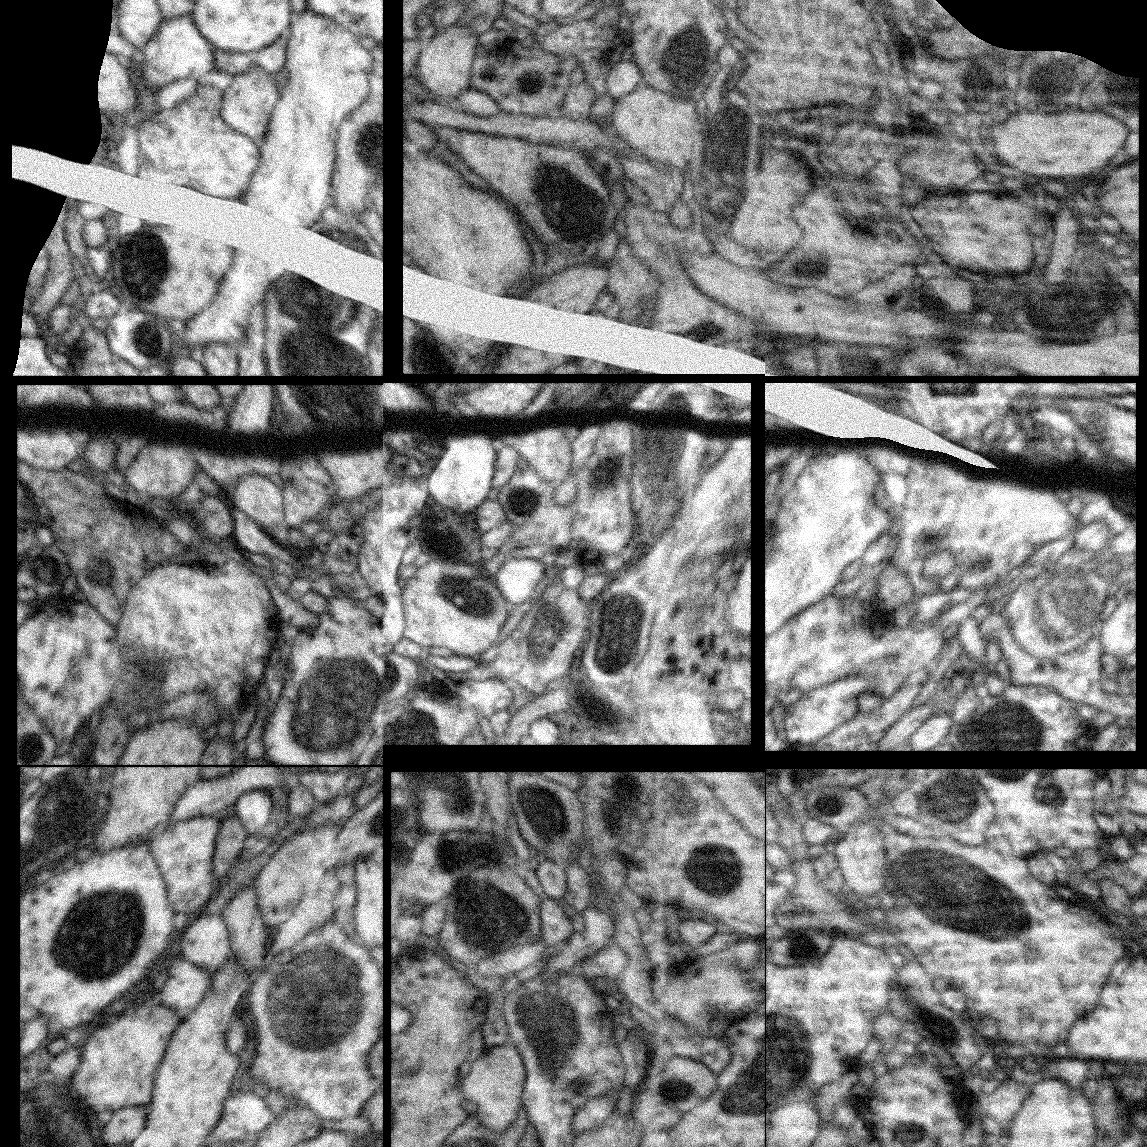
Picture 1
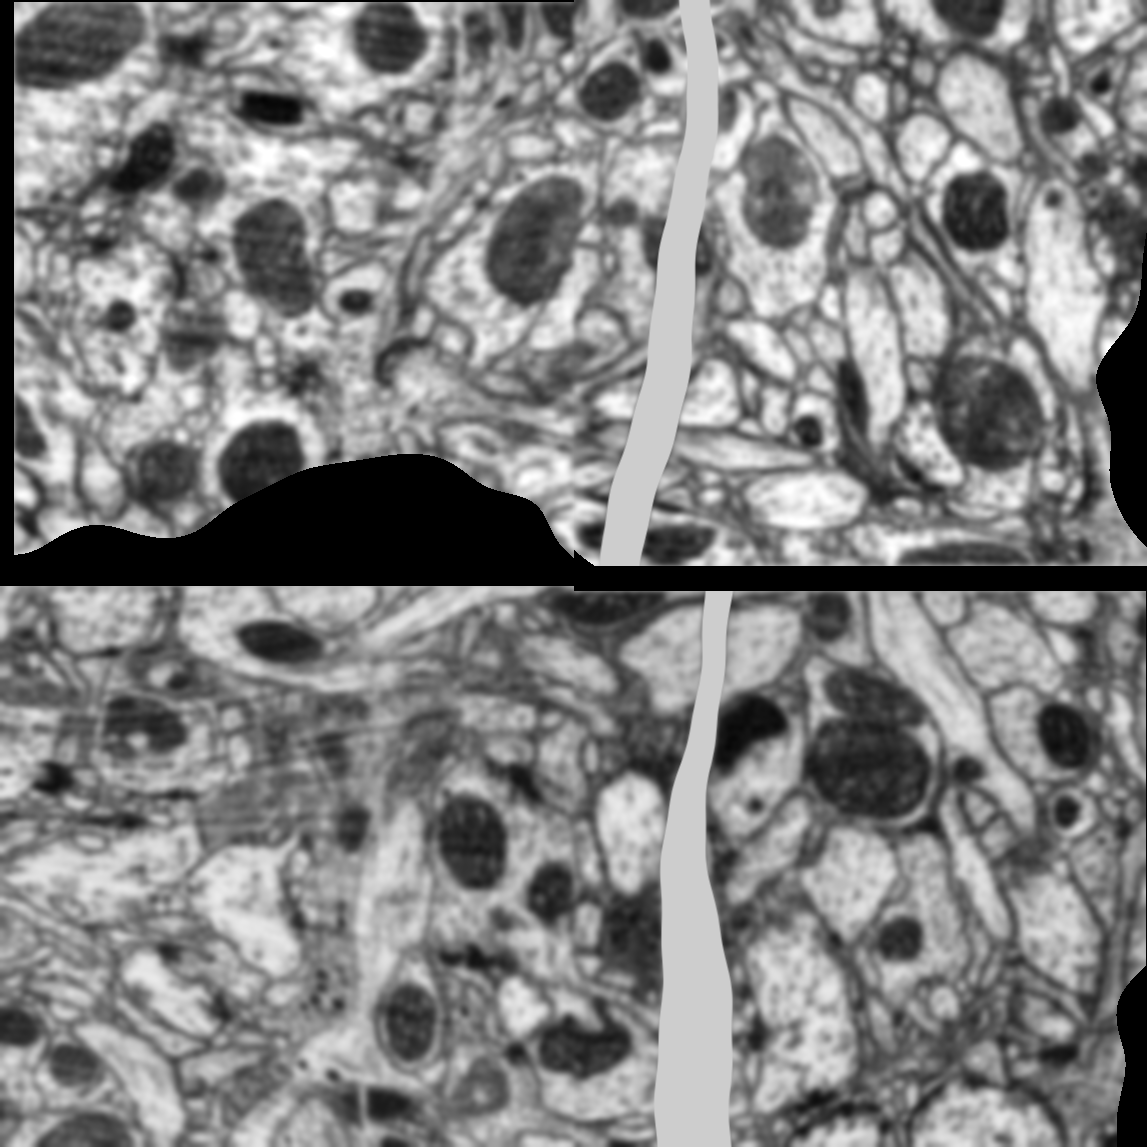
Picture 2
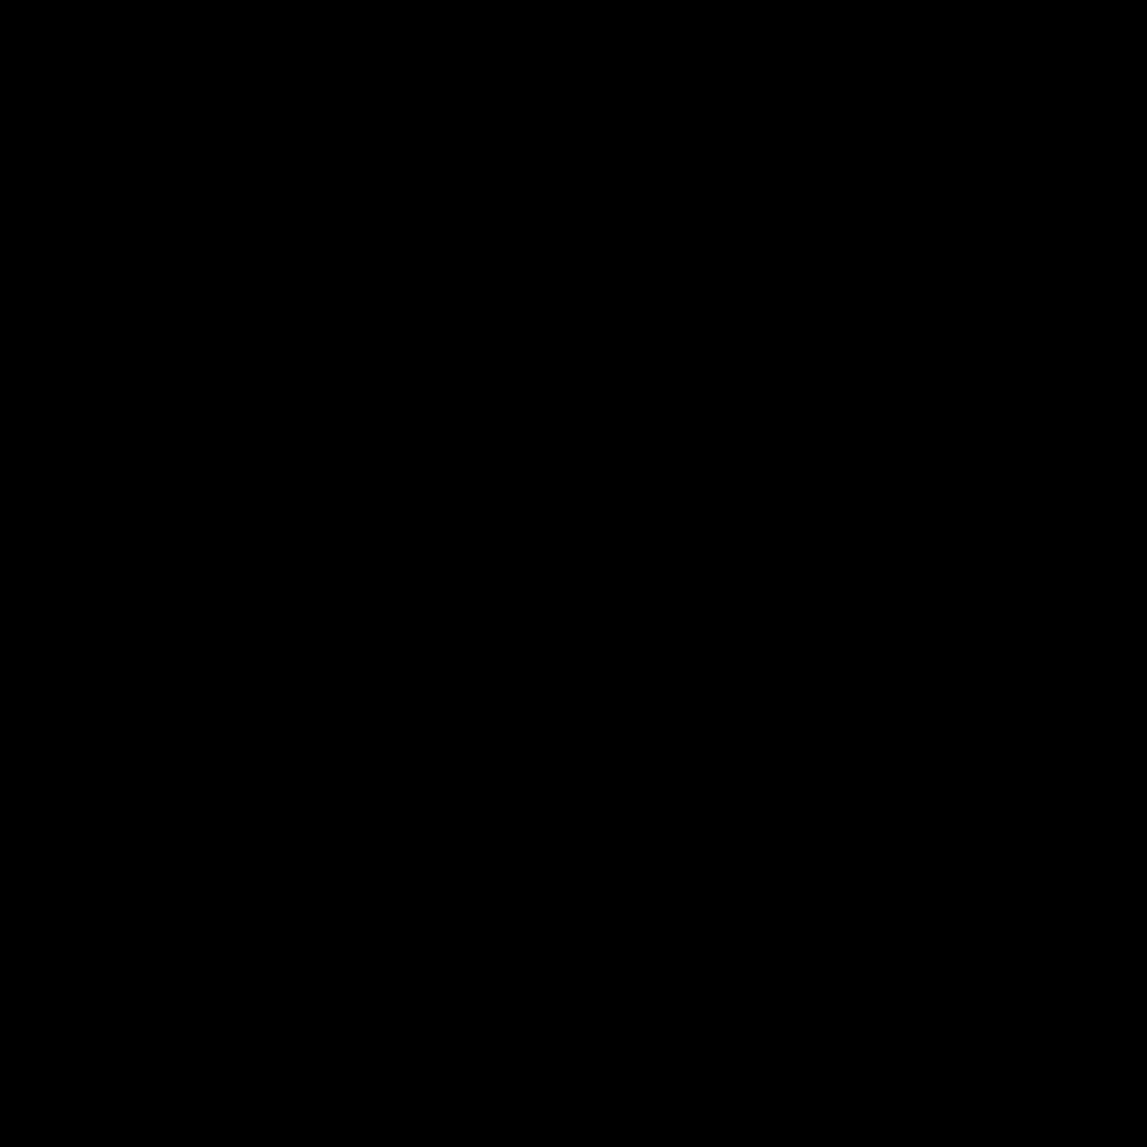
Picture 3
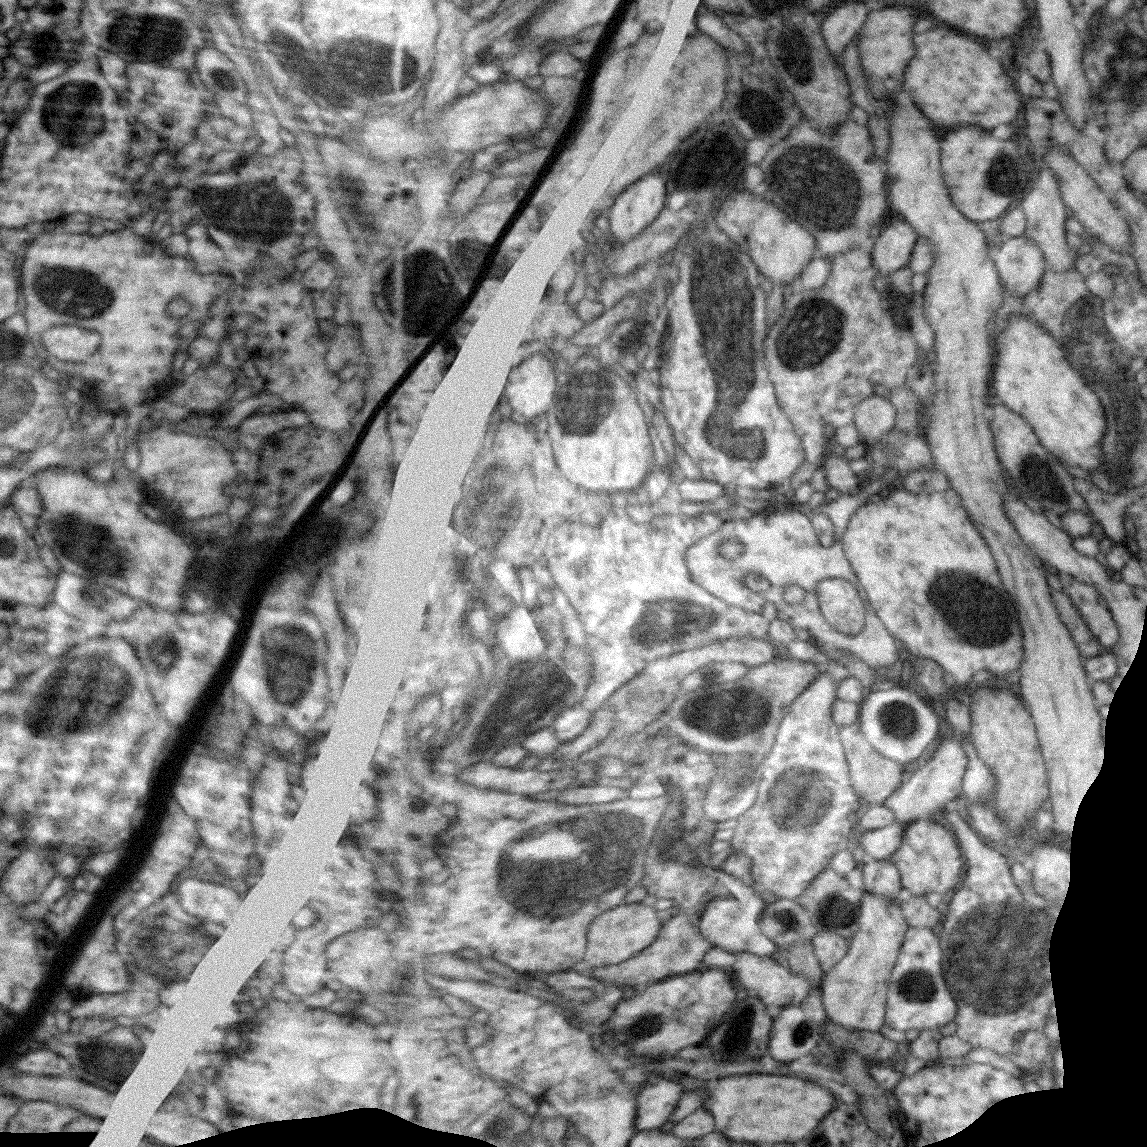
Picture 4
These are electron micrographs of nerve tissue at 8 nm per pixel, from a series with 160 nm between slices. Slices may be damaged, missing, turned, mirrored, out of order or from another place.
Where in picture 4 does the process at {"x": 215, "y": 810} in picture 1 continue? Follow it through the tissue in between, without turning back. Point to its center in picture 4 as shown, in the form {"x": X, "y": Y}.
{"x": 807, "y": 814}

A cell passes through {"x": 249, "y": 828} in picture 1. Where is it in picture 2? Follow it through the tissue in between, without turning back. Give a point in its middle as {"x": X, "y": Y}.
{"x": 872, "y": 95}

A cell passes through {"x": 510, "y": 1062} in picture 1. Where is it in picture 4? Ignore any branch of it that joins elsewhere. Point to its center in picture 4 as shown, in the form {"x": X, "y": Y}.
{"x": 625, "y": 931}

